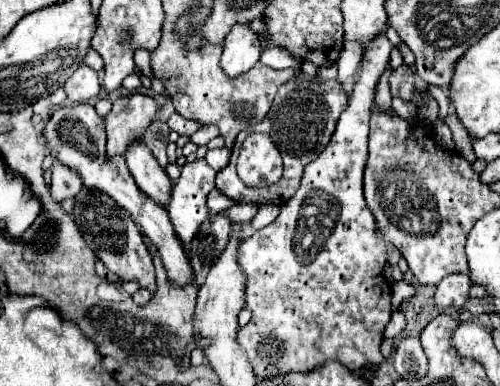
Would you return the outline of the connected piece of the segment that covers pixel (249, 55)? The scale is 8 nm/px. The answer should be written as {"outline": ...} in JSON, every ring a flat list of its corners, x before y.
{"outline":[[236,24,224,38,222,68,228,76,240,76,260,60,260,40,250,24]]}

